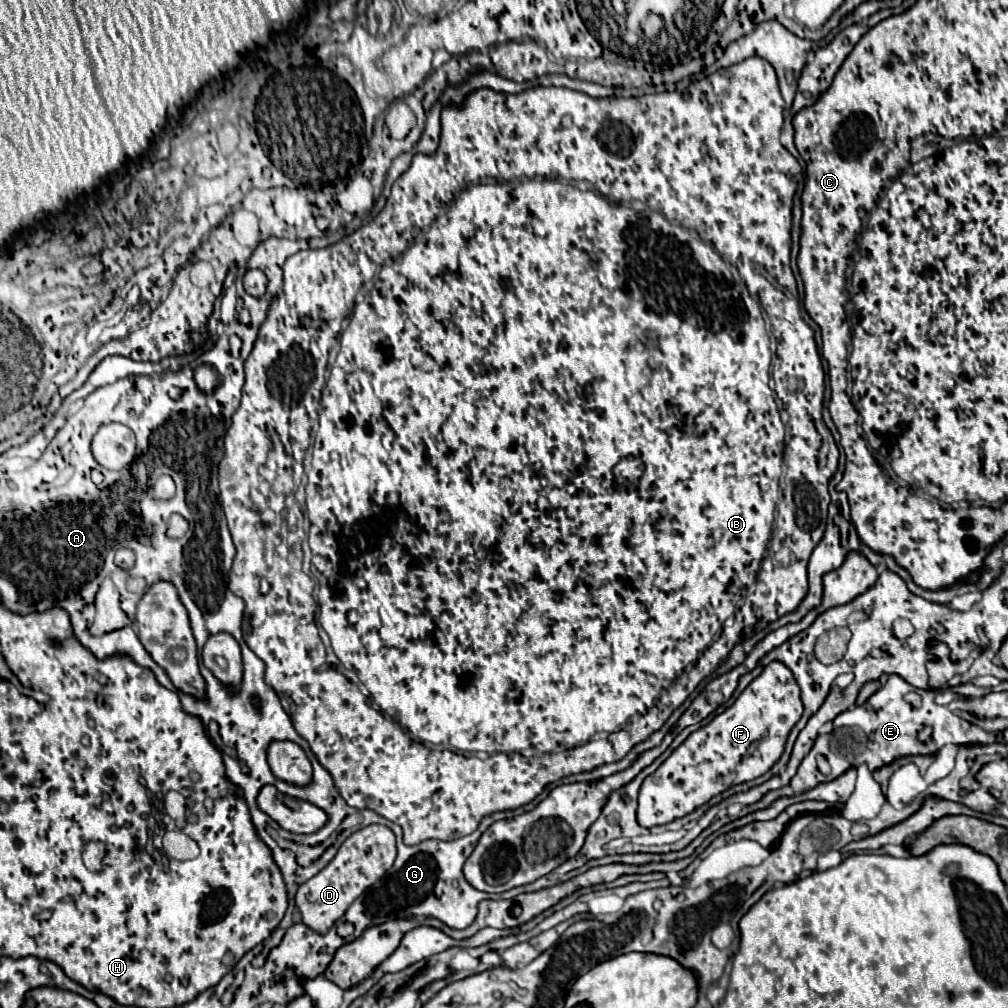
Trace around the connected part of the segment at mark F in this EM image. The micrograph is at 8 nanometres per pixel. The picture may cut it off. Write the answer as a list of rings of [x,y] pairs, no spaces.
[[[769,662],[763,672],[721,714],[677,746],[671,756],[643,780],[637,822],[645,828],[673,822],[693,812],[723,790],[763,776],[783,754],[791,728],[803,714],[799,686],[783,662]]]

